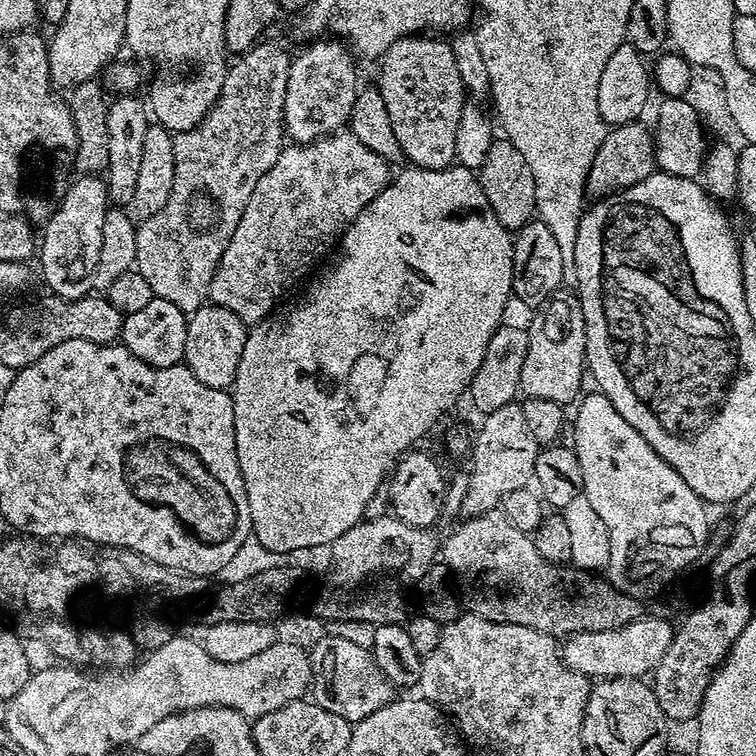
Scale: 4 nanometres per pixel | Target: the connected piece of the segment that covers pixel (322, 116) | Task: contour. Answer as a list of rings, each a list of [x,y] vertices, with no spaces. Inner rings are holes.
[[[317,38],[305,48],[308,48],[305,52],[291,57],[284,94],[284,130],[287,139],[297,144],[309,144],[312,140],[321,140],[324,136],[341,131],[349,123],[358,91],[355,64],[357,61],[347,44],[336,38]]]

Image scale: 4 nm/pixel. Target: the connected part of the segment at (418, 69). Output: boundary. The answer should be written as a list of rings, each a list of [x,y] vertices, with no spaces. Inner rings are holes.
[[[436,34],[404,36],[384,52],[378,67],[380,77],[374,84],[386,104],[391,129],[405,161],[430,170],[449,167],[456,159],[454,138],[458,138],[458,118],[462,118],[466,103],[451,43]]]

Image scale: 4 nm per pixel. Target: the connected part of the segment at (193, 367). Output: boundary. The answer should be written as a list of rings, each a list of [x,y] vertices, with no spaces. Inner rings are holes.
[[[211,302],[204,303],[188,316],[183,363],[187,364],[194,378],[206,382],[206,386],[231,389],[236,381],[238,362],[242,358],[242,346],[246,346],[248,330],[249,325],[244,324],[238,314]]]

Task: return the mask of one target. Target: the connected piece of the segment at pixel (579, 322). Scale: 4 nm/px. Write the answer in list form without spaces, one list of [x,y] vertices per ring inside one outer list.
[[[564,291],[549,296],[531,313],[532,324],[527,325],[528,345],[526,362],[522,362],[520,392],[528,398],[546,398],[568,406],[572,399],[575,401],[581,395],[580,383],[584,376],[586,380],[586,322],[582,318],[580,297]]]

